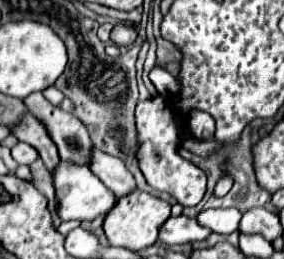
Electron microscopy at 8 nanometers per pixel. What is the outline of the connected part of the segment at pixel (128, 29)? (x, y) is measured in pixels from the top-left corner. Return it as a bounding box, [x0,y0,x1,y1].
[110,24,136,46]

